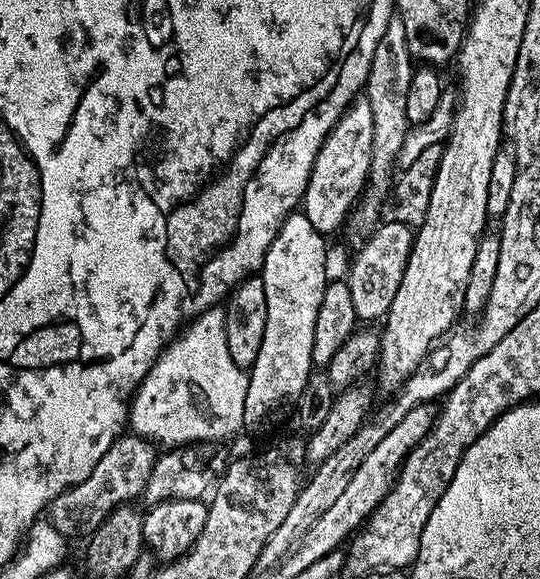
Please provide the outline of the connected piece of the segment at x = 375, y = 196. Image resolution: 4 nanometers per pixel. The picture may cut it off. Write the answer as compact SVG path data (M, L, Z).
M395 16L391 18L388 28L384 28L380 44L376 44L376 53L372 56L372 68L368 68L368 80L364 87L364 96L372 108L372 160L370 171L366 176L366 188L348 222L349 228L362 234L361 236L369 235L379 225L390 191L396 181L400 144L404 144L404 136L411 127L406 105L408 84L412 84L415 69L416 64L408 52L408 34L404 32L401 18Z

